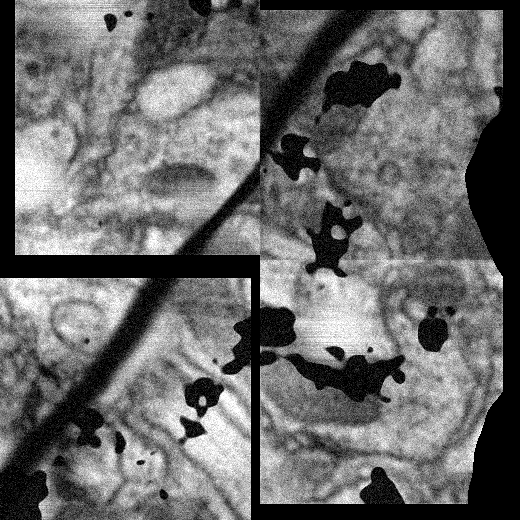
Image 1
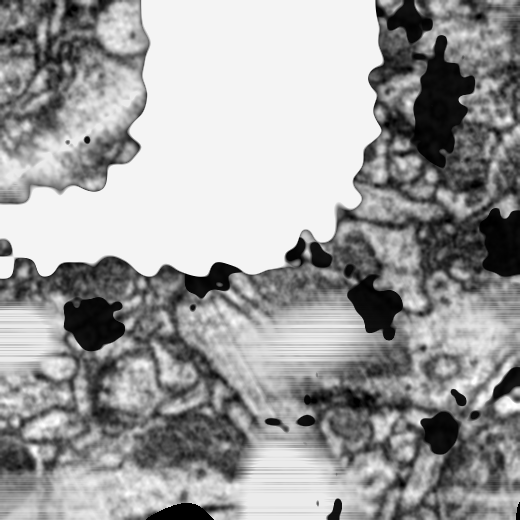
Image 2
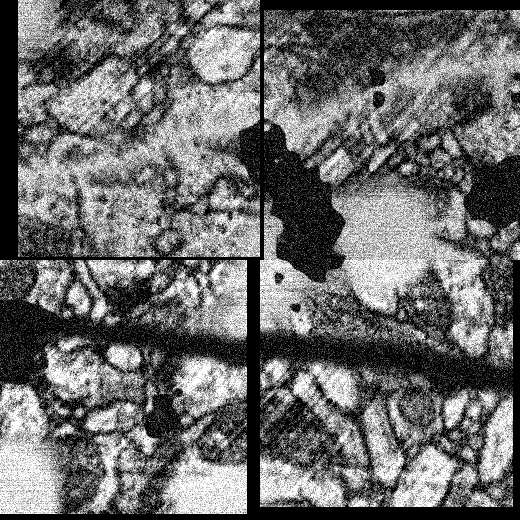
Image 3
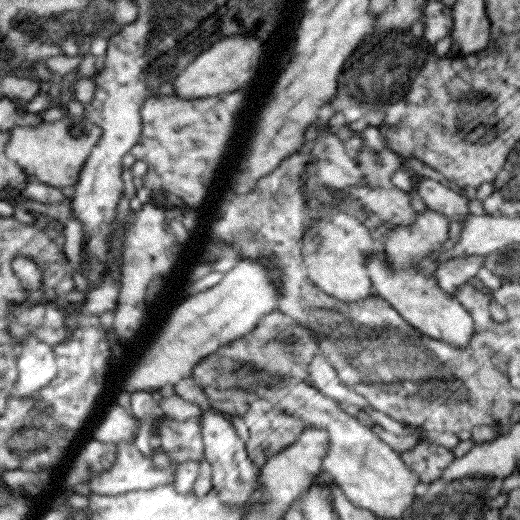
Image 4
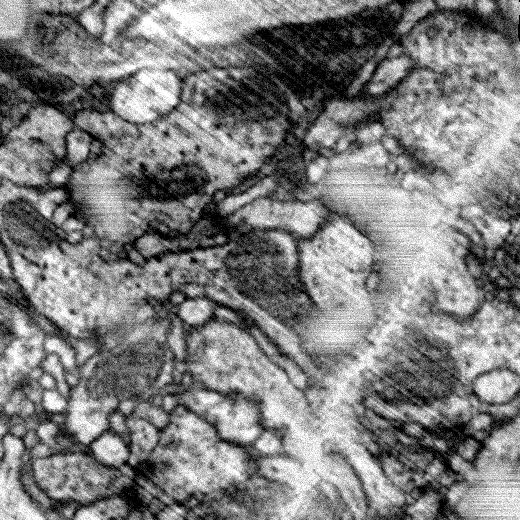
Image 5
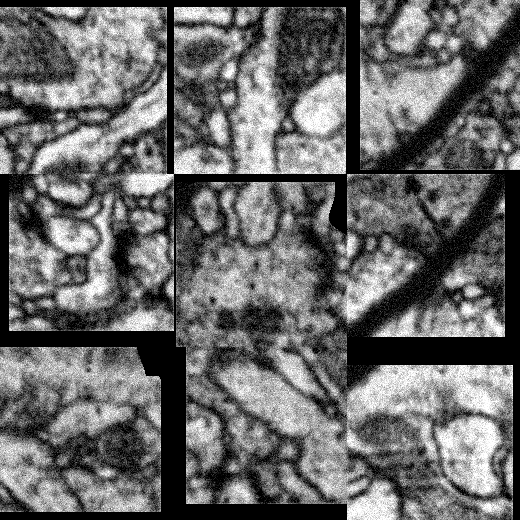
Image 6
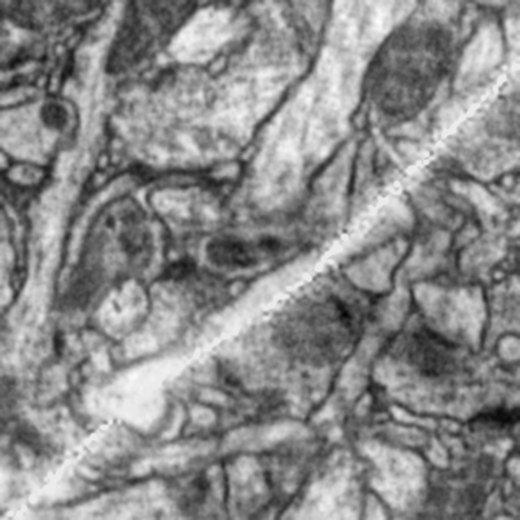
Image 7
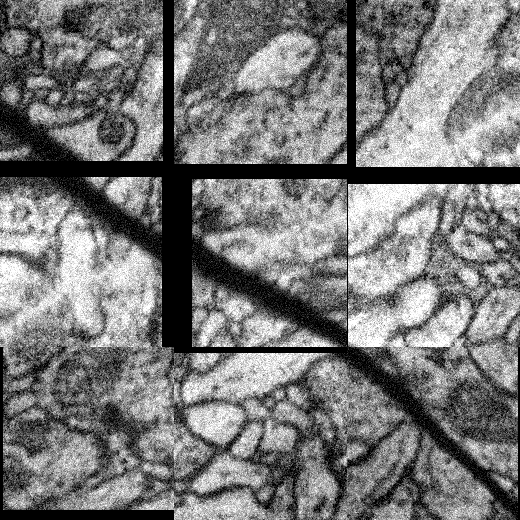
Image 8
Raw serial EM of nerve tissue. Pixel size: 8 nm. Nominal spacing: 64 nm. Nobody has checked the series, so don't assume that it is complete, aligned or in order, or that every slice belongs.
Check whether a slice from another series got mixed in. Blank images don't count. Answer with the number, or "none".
none

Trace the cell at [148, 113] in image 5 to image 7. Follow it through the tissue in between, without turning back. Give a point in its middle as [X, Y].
[217, 29]

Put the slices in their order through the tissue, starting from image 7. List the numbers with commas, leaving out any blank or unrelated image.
7, 8, 4, 6, 1, 2, 3, 5

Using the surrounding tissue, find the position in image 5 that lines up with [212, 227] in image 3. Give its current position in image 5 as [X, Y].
[149, 270]

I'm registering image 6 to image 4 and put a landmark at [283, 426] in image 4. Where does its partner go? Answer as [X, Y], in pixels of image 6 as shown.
[265, 427]

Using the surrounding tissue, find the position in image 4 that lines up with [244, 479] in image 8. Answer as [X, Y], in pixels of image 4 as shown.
[158, 479]

